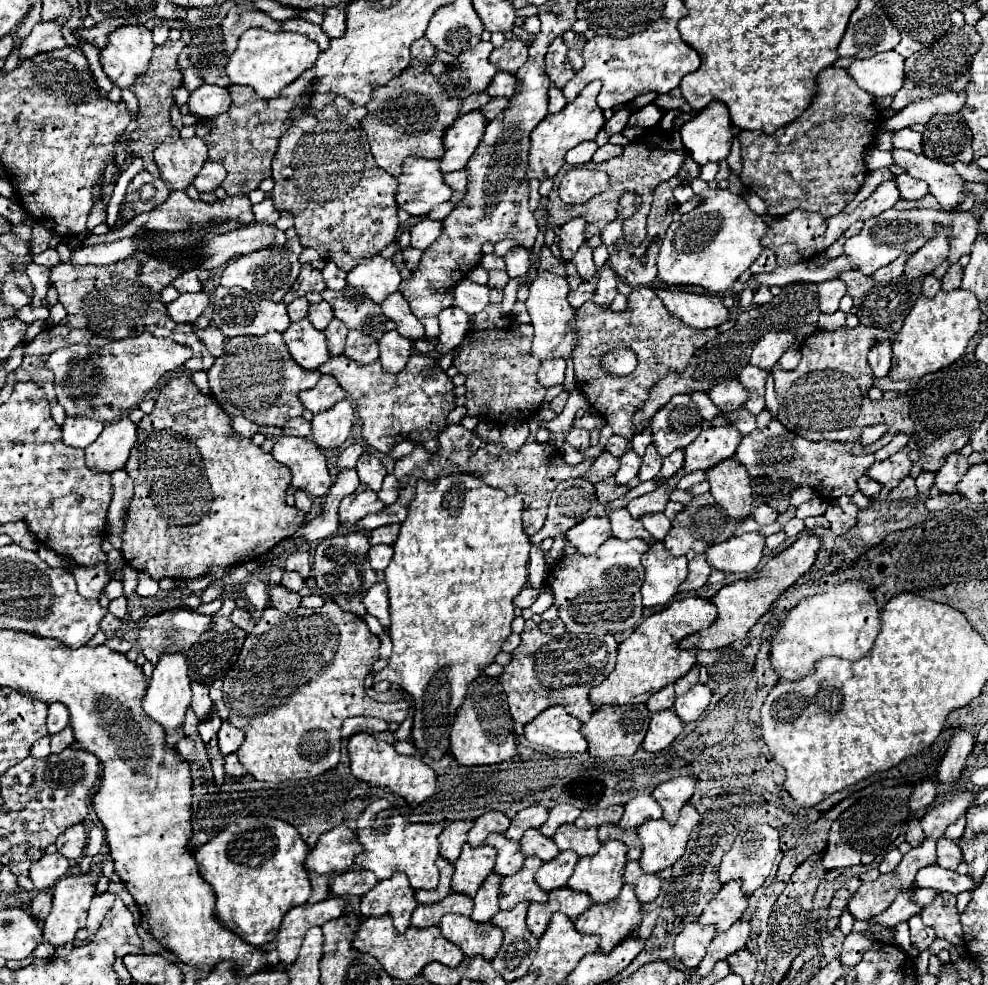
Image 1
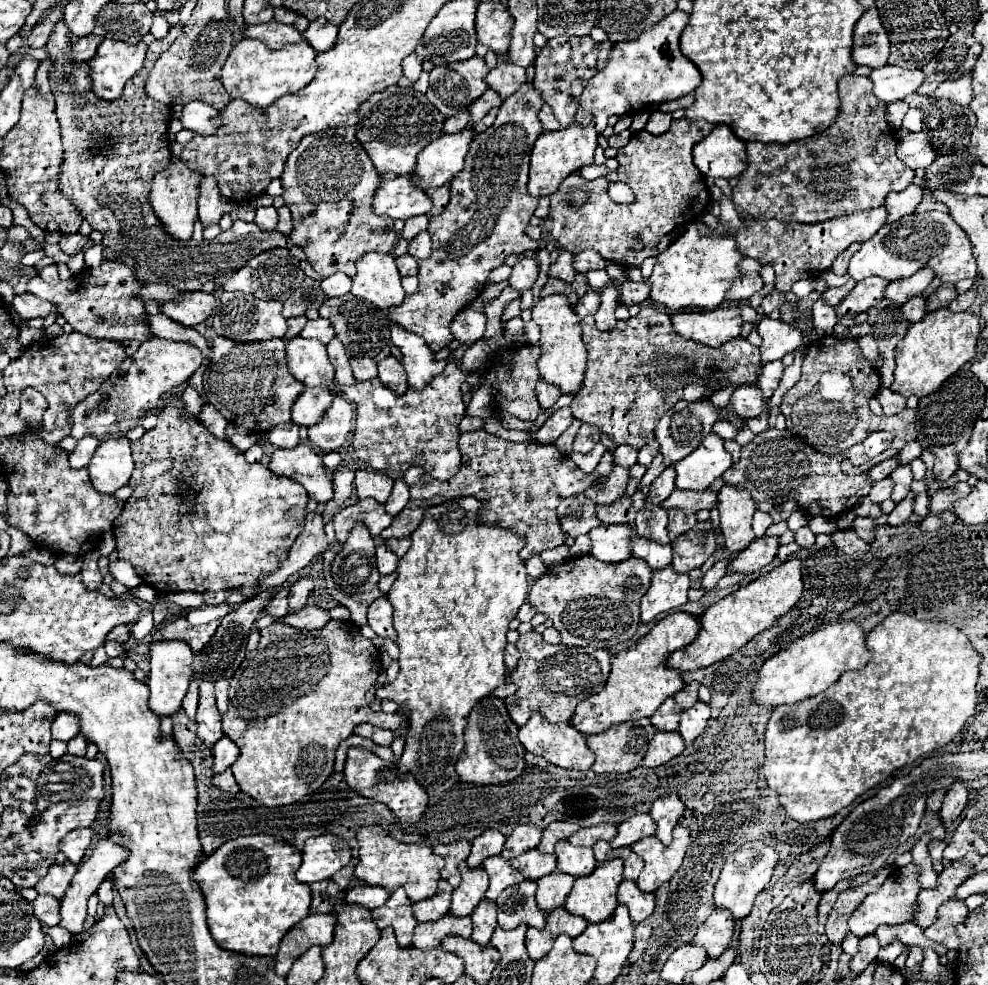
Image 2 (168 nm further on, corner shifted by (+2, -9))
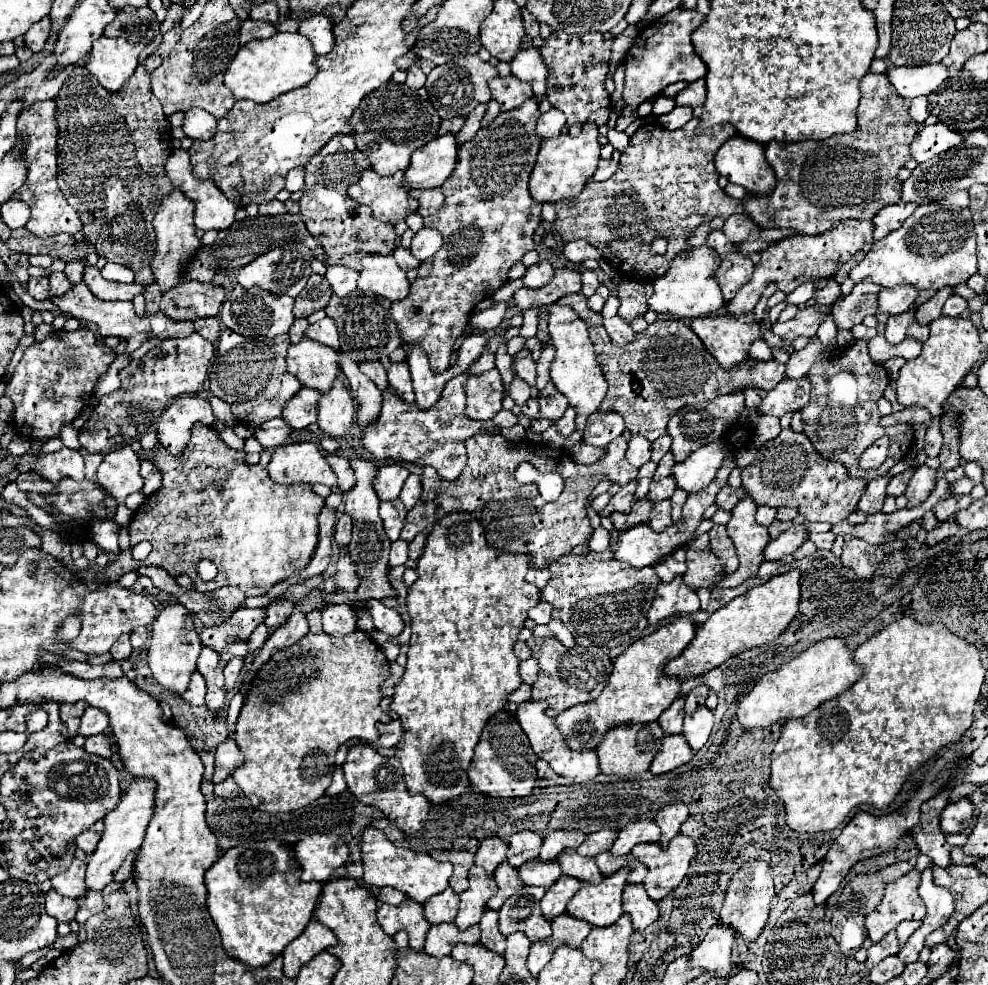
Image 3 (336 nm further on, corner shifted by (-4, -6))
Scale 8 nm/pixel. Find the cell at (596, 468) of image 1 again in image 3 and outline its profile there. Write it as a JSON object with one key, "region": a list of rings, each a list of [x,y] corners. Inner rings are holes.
{"region":[[[630,480],[628,484],[624,484],[612,498],[610,504],[600,510],[600,516],[610,516],[612,512],[630,512],[630,506],[634,502],[634,490],[636,490],[636,480]]]}

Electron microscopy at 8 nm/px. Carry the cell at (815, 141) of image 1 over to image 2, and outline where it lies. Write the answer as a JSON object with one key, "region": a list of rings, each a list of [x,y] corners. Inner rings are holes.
{"region":[[[846,75],[838,83],[840,89],[840,115],[834,127],[822,135],[814,135],[792,143],[748,143],[748,169],[732,189],[732,201],[742,219],[752,217],[756,221],[778,219],[782,223],[820,223],[840,215],[852,215],[854,211],[874,209],[884,205],[890,191],[906,189],[914,171],[896,157],[896,131],[886,121],[886,103],[872,95],[872,83],[868,77]]]}

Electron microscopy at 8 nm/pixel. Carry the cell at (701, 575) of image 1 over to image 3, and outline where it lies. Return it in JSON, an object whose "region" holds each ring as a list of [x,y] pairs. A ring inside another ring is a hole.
{"region":[[[714,524],[708,534],[710,534],[710,546],[712,546],[714,554],[724,564],[724,572],[726,574],[736,572],[736,568],[738,568],[738,556],[736,556],[736,550],[734,550],[732,540],[726,536],[726,528]]]}

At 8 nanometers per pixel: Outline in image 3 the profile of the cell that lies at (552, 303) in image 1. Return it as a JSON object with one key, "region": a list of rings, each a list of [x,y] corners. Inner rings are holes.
{"region":[[[552,304],[546,308],[548,312],[548,334],[550,334],[550,342],[556,348],[556,356],[552,360],[550,366],[550,376],[554,386],[568,398],[568,402],[572,406],[576,406],[578,414],[576,414],[576,430],[584,430],[586,418],[598,410],[602,398],[606,396],[608,384],[602,376],[602,370],[596,362],[594,356],[594,344],[588,338],[588,326],[586,322],[576,316],[576,312],[572,312],[572,308],[568,306],[560,306],[560,304]]]}

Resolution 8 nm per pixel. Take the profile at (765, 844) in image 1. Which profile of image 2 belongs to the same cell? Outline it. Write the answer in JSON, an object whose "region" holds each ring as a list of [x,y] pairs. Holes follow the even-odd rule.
{"region":[[[750,841],[744,847],[740,847],[738,851],[734,851],[726,859],[726,863],[722,867],[722,873],[720,873],[720,879],[716,883],[716,889],[714,889],[716,907],[718,909],[728,909],[734,915],[734,919],[748,917],[750,911],[752,911],[756,895],[768,885],[768,881],[774,873],[776,861],[778,861],[776,851],[772,847],[760,843],[760,841]]]}

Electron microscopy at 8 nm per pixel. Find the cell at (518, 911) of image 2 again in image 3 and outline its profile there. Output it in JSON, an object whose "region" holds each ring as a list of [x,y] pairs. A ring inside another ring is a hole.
{"region":[[[522,886],[514,896],[510,896],[500,908],[500,932],[504,936],[512,932],[524,932],[532,942],[548,938],[550,922],[540,912],[540,900],[544,896],[544,888],[538,886]]]}

